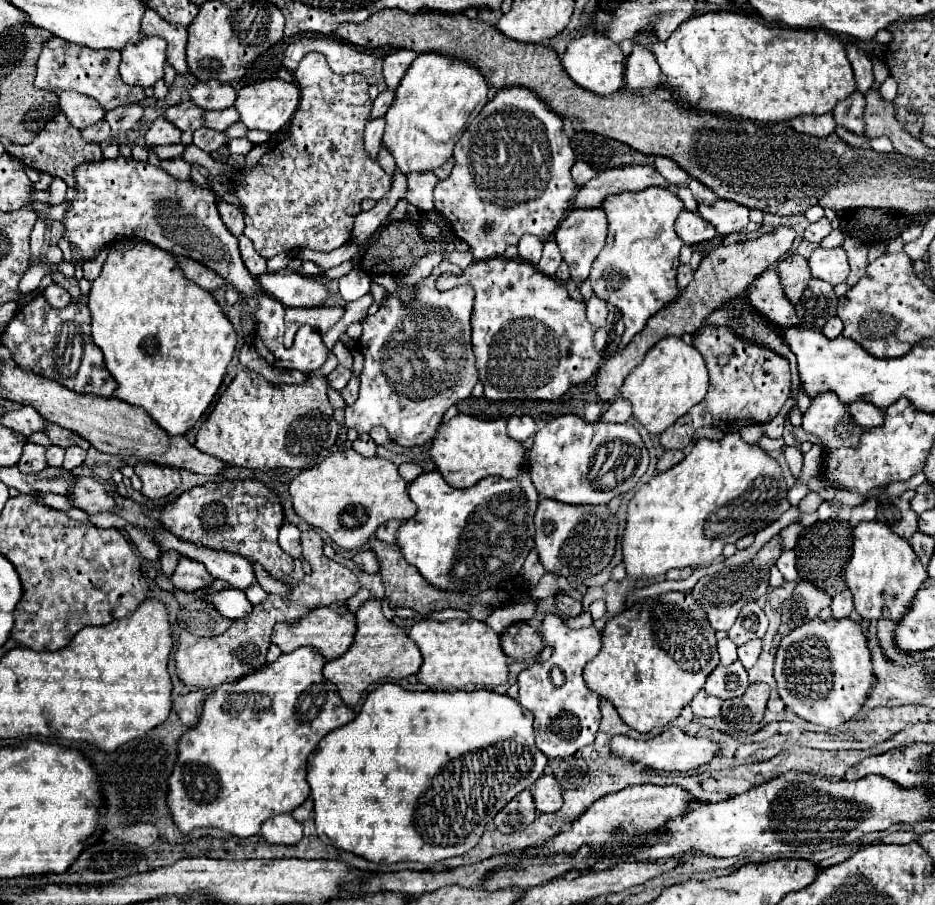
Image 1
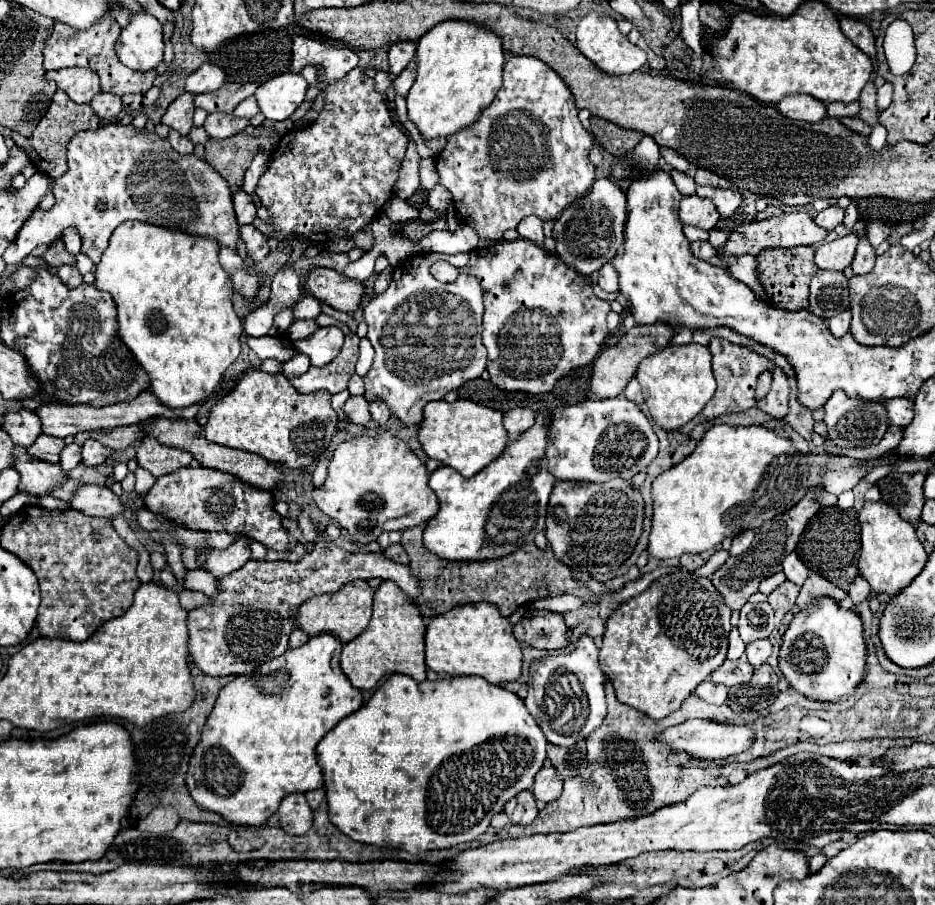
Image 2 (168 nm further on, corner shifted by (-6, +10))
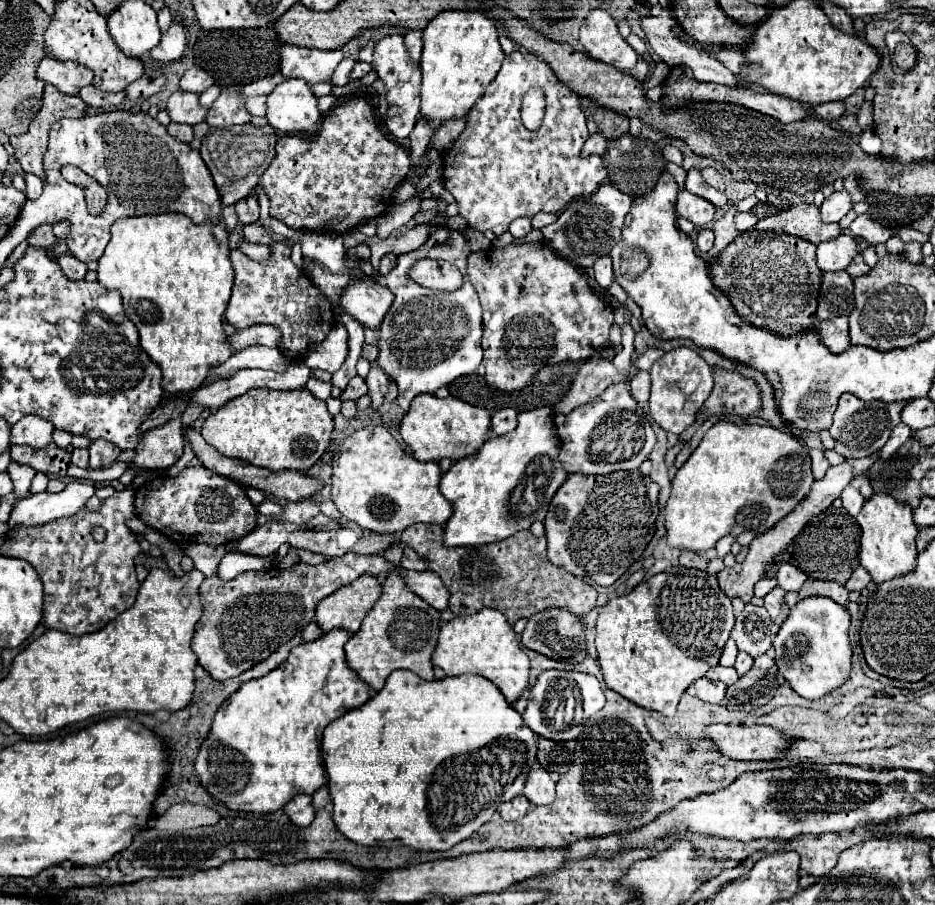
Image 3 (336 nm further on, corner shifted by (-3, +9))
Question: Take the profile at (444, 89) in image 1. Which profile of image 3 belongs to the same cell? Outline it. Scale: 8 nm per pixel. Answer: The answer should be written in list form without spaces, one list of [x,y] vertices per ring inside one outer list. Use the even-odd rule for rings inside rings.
[[[446,11],[436,15],[424,29],[424,49],[422,49],[422,107],[420,115],[428,121],[452,121],[464,117],[476,101],[484,95],[492,77],[500,71],[504,61],[504,51],[498,43],[498,29],[494,21],[482,11]]]

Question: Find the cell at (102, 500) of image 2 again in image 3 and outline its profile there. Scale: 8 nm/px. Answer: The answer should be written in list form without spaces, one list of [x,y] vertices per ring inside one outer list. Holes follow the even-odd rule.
[[[84,481],[66,483],[60,493],[36,493],[14,503],[8,525],[40,525],[58,517],[72,517],[86,509],[86,501],[95,494],[95,487]]]

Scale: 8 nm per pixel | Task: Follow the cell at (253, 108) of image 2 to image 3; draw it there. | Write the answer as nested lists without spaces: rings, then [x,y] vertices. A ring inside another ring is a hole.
[[[252,97],[252,99],[246,99],[246,111],[250,115],[264,115],[264,109],[266,109],[266,97]]]

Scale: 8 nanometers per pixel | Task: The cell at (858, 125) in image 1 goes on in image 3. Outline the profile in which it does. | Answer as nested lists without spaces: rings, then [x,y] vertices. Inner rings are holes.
[[[832,101],[832,103],[816,105],[814,111],[816,111],[816,115],[818,115],[820,119],[824,119],[824,121],[830,123],[830,121],[836,121],[836,119],[840,119],[842,115],[846,115],[846,105],[844,105],[844,101]]]

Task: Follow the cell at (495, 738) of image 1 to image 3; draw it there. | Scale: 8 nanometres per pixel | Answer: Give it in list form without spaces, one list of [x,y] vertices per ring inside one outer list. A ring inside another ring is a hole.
[[[394,671],[388,679],[382,691],[378,691],[372,699],[368,699],[362,707],[352,709],[344,713],[344,717],[336,719],[332,725],[324,729],[324,739],[322,739],[322,761],[324,769],[328,773],[328,789],[330,797],[334,803],[334,823],[338,831],[364,847],[412,847],[418,851],[446,851],[454,847],[456,843],[470,839],[484,823],[490,821],[492,813],[500,807],[500,803],[510,801],[518,797],[524,789],[526,777],[536,763],[536,747],[538,737],[536,733],[524,723],[522,715],[506,701],[502,691],[488,681],[486,677],[480,675],[458,675],[458,677],[444,677],[436,681],[424,681],[412,671]]]

